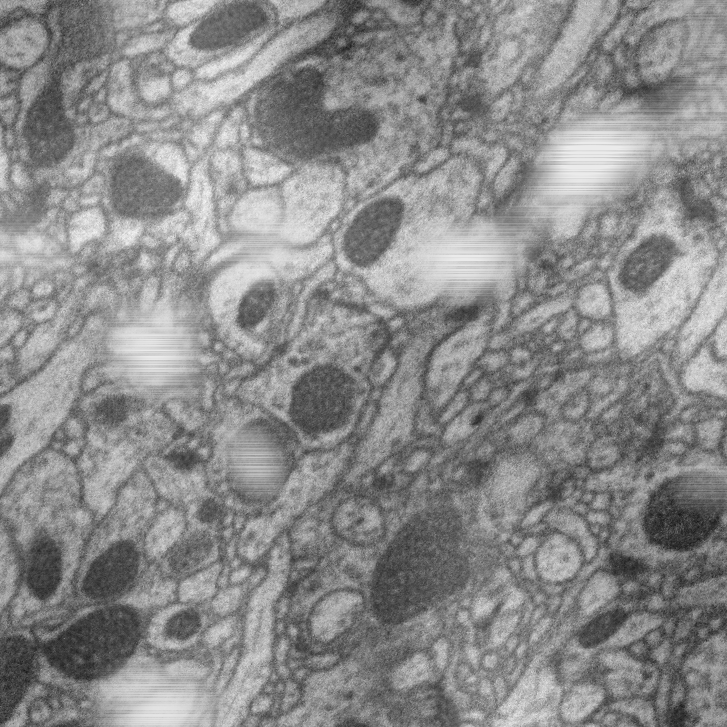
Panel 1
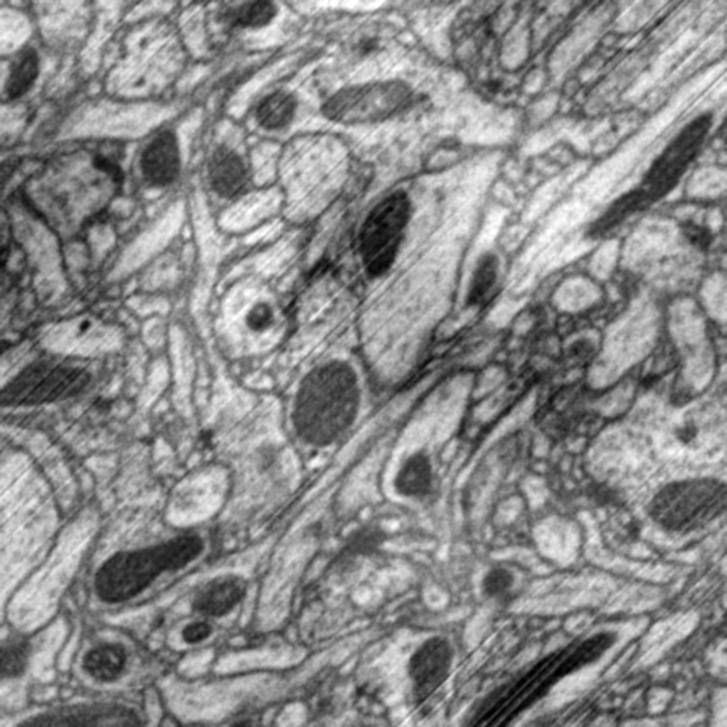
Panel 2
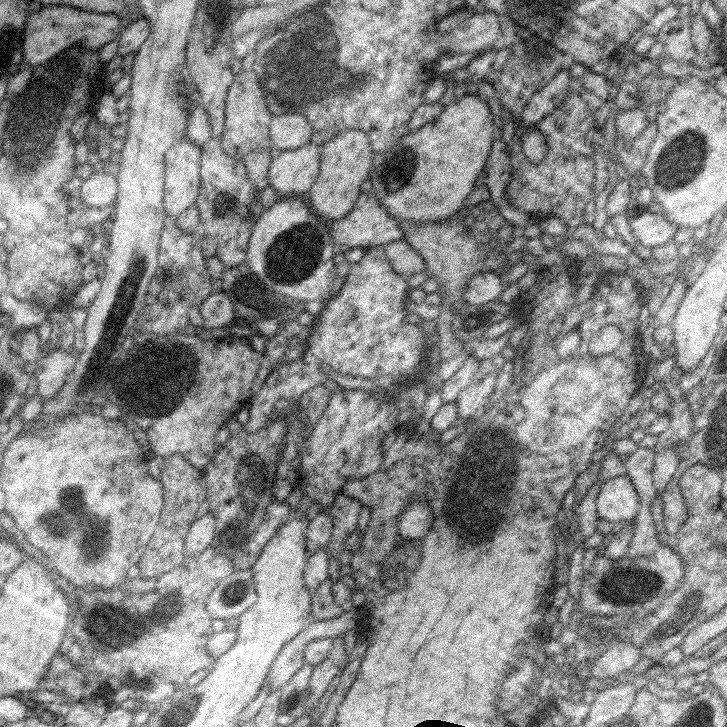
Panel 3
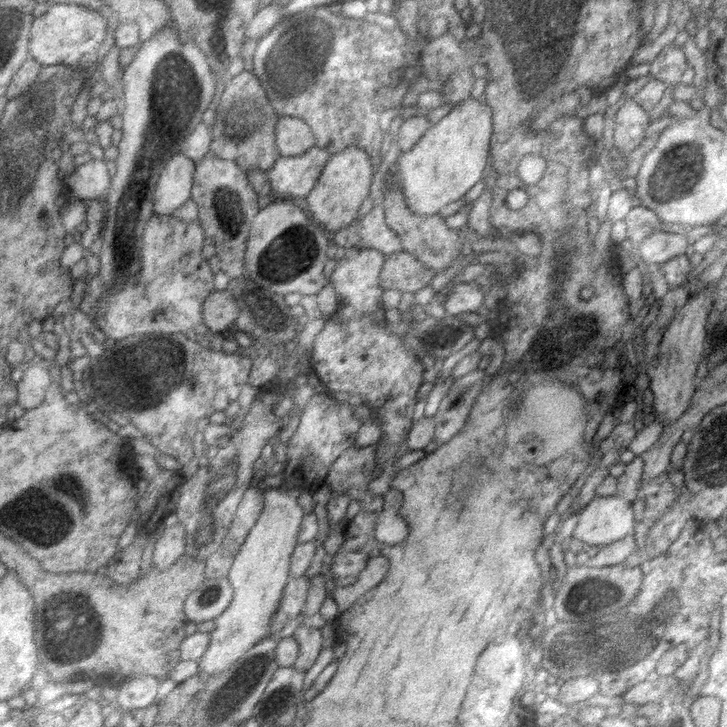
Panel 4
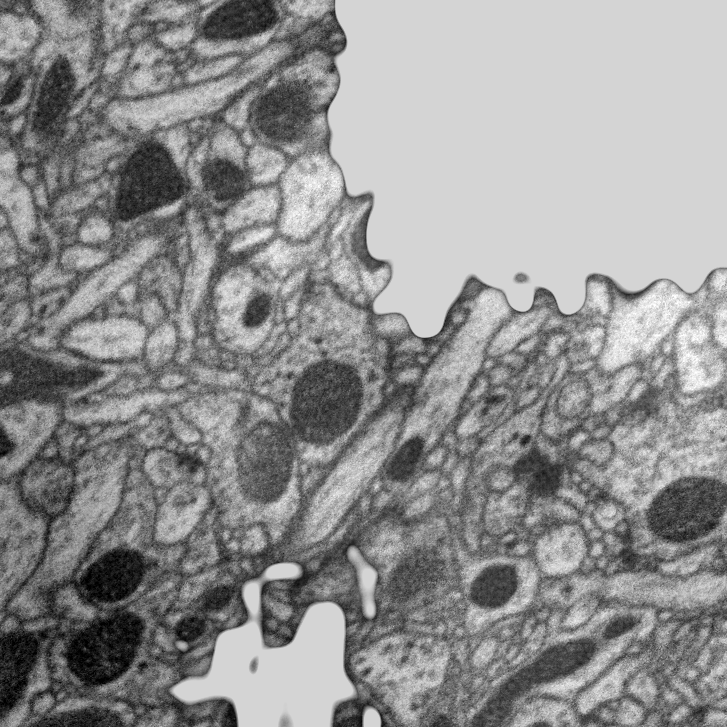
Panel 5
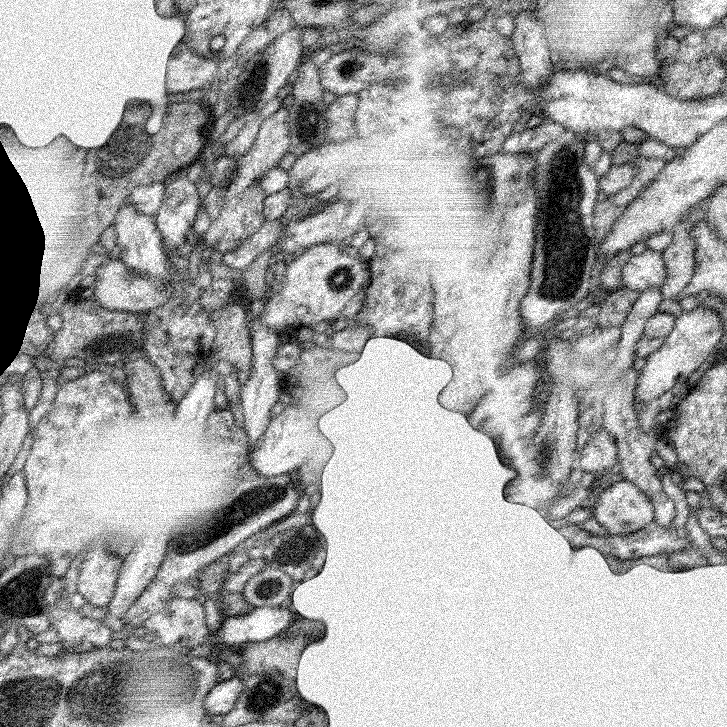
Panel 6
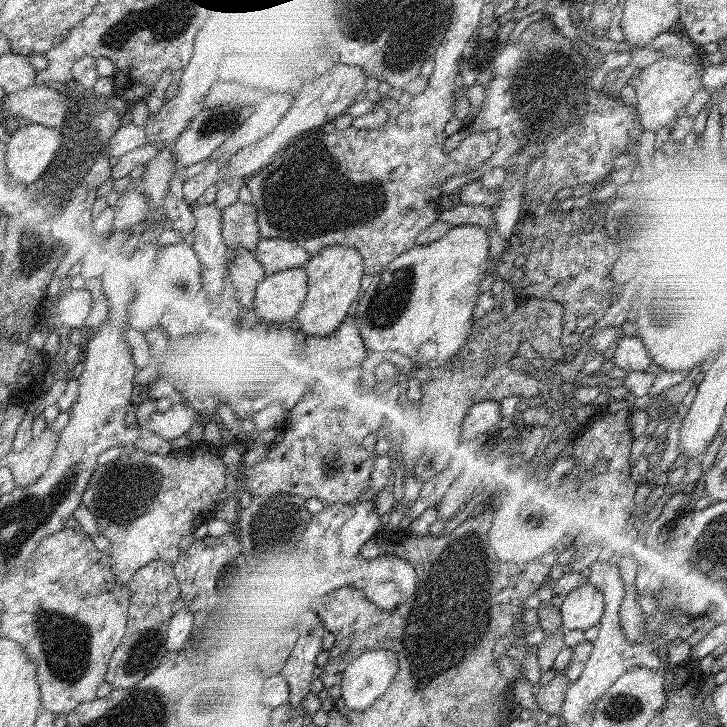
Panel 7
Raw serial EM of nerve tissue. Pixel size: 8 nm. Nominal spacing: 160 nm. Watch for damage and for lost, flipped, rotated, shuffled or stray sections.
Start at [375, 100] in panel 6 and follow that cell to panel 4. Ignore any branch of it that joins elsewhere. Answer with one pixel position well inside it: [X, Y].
[347, 178]

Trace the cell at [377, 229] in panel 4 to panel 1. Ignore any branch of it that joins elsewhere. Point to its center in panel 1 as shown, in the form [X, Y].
[293, 265]

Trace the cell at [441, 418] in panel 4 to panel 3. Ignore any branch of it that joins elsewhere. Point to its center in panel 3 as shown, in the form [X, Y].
[476, 396]

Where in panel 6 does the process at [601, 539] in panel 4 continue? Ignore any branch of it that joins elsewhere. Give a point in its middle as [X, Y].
[621, 510]

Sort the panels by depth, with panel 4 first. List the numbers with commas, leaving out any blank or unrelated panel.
4, 3, 7, 1, 5, 2, 6

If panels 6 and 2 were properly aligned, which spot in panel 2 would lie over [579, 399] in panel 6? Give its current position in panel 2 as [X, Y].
[503, 420]

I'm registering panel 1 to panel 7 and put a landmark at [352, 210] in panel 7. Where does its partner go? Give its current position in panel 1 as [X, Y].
[340, 134]

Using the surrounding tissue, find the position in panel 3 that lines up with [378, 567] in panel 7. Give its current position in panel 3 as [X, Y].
[411, 455]

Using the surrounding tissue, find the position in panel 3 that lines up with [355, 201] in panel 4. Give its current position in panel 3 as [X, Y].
[359, 194]

